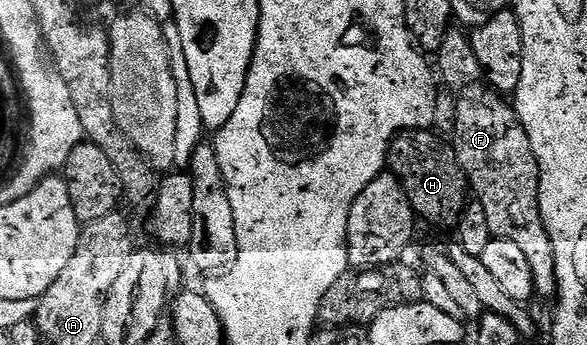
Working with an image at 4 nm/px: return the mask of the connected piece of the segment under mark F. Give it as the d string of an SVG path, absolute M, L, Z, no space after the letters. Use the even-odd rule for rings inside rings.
M487 94L464 99L456 107L456 162L464 171L475 202L480 203L486 213L486 225L490 225L492 236L513 242L514 245L518 245L518 249L522 249L526 262L530 264L530 273L534 273L536 295L551 300L556 293L554 245L540 216L540 170L530 149L530 137L526 137L520 118L516 115L515 106L499 94Z

